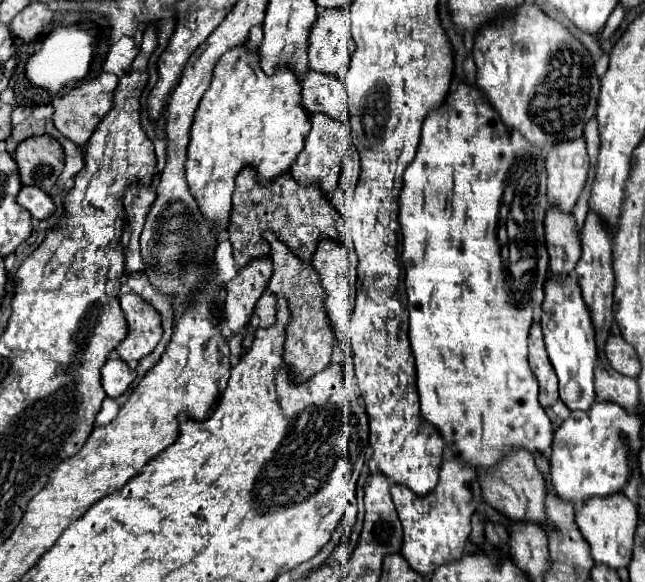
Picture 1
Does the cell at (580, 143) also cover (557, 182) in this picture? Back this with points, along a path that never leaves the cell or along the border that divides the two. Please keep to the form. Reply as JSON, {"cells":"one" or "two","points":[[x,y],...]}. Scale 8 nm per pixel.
{"cells":"one","points":[[567,162],[556,176]]}

